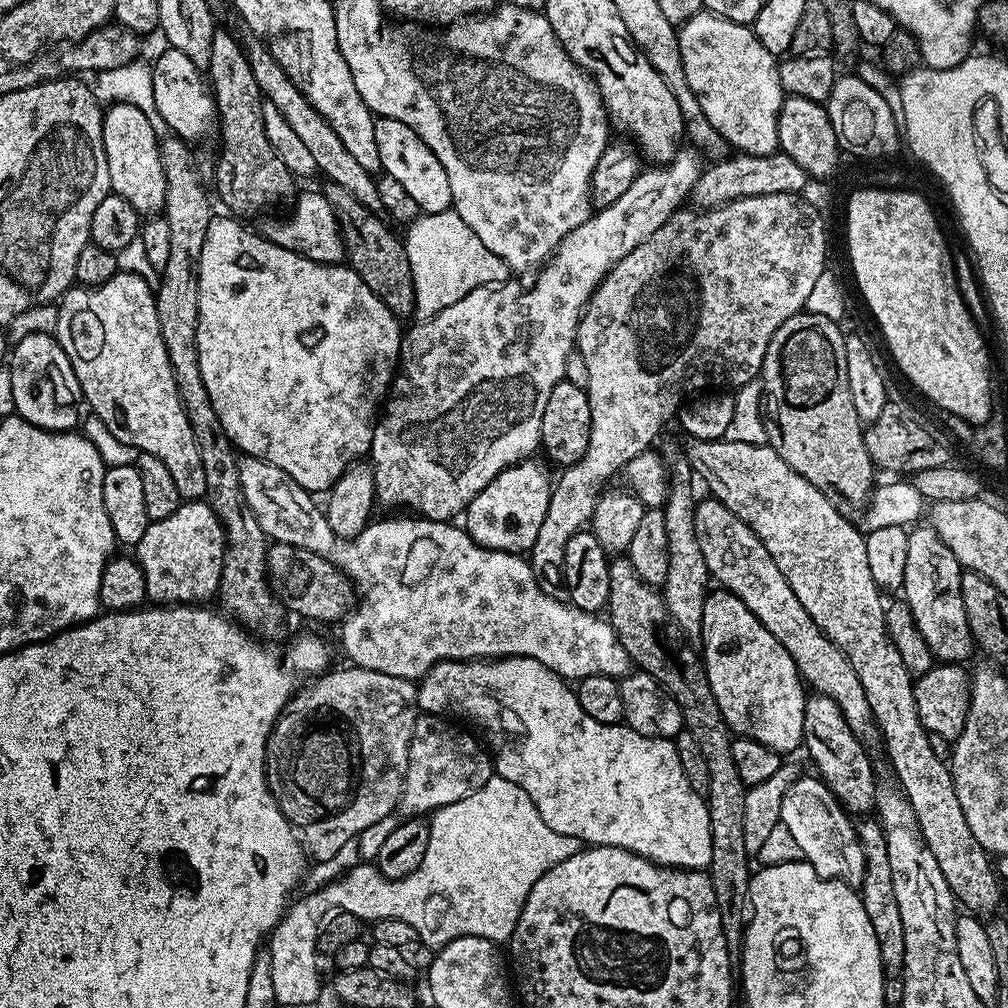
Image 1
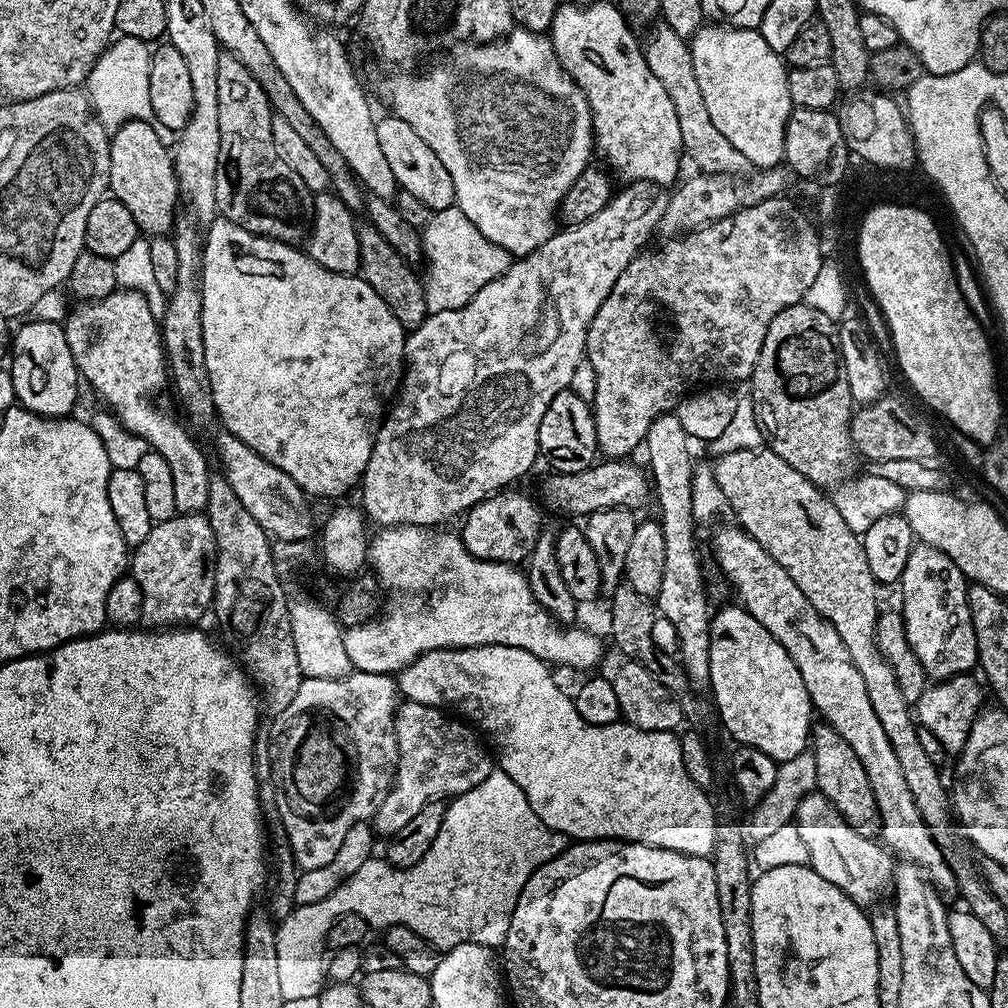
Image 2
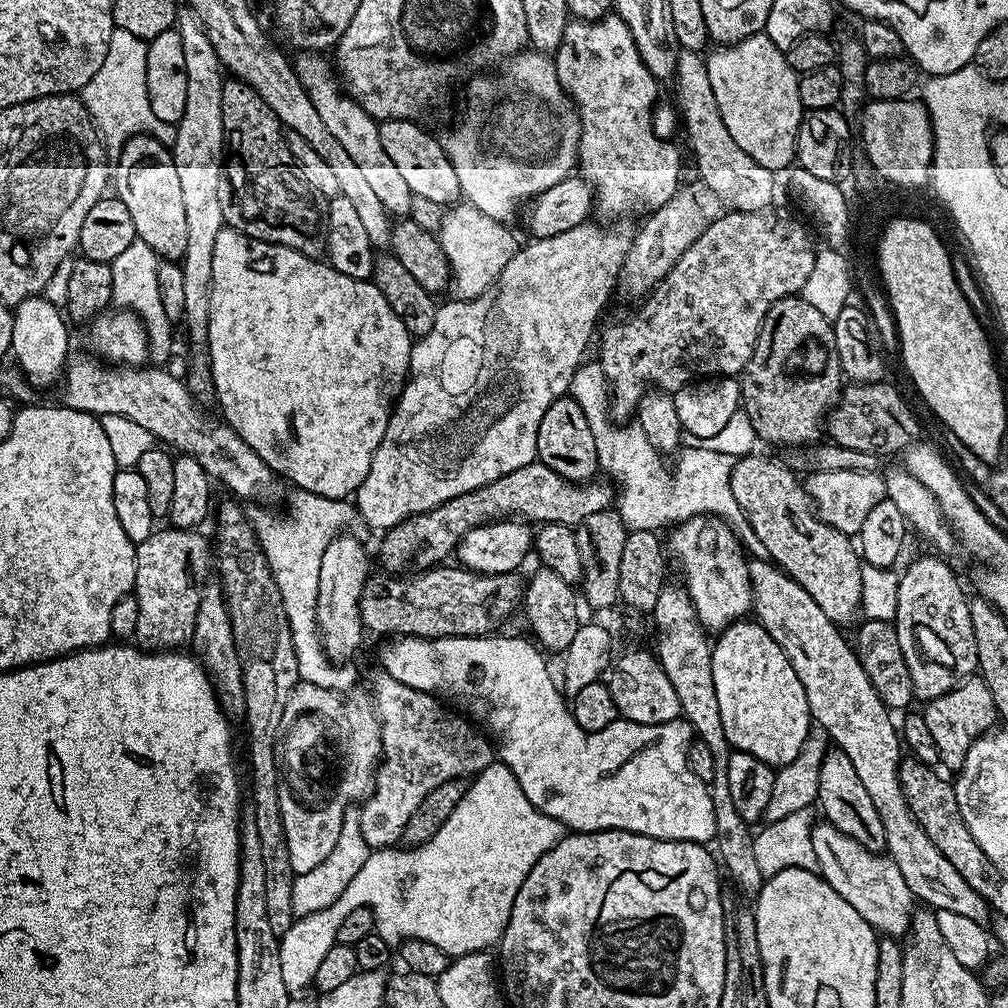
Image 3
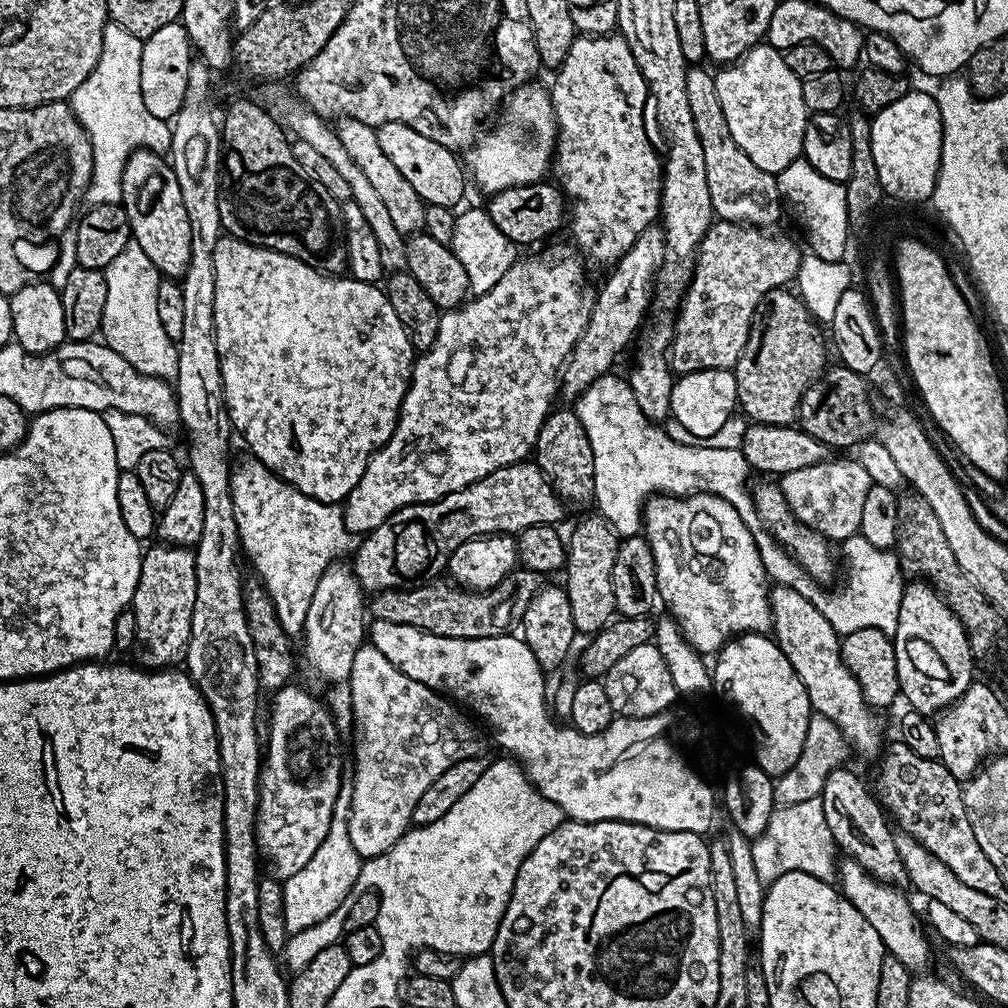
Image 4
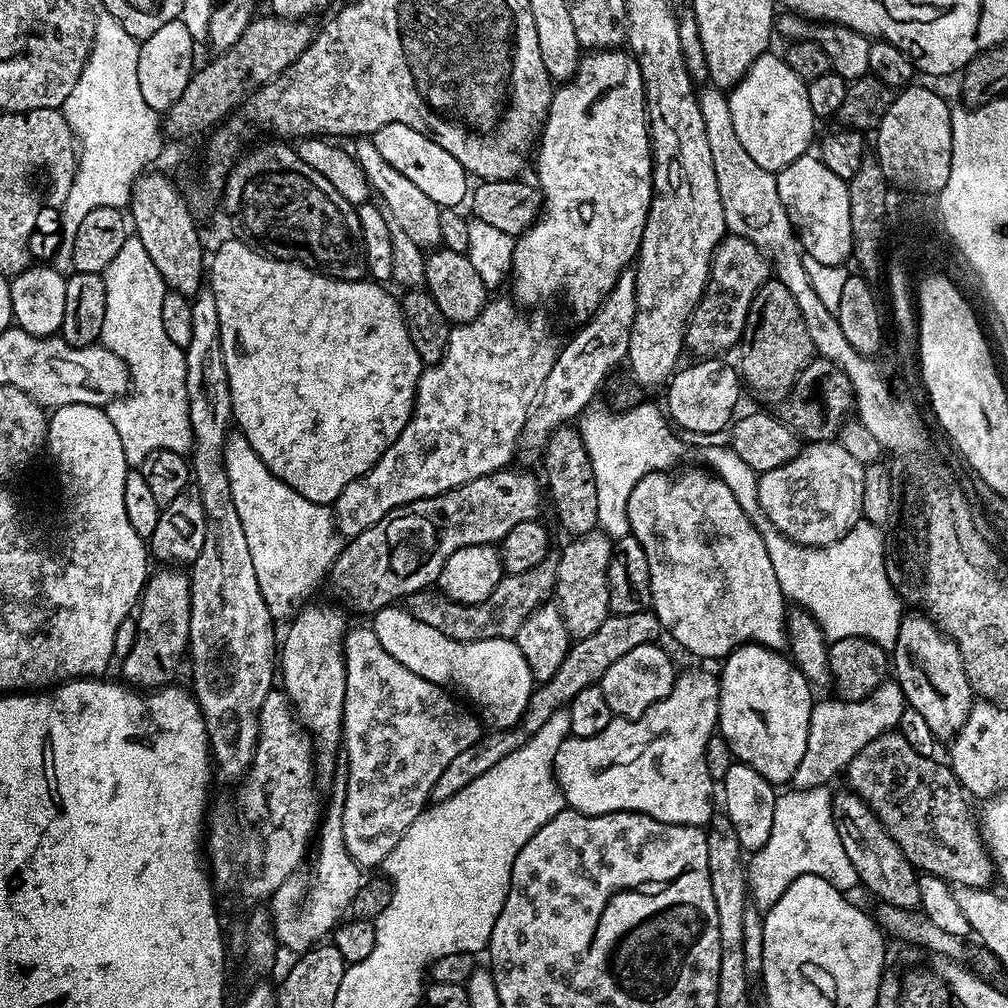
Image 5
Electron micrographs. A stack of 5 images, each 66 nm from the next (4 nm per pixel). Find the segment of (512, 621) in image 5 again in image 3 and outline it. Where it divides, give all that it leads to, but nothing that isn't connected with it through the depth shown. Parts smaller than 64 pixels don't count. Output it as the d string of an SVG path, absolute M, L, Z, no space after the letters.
M437 566L404 579L396 574L369 575L360 595L360 620L372 632L393 632L393 637L491 636L524 603L525 577L519 571L495 577L496 588L472 588L473 573L463 566Z

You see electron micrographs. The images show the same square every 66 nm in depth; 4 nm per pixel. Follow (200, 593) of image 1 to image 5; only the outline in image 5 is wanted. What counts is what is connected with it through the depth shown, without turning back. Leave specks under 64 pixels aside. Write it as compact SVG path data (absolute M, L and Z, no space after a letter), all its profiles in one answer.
M160 566L153 571L144 584L144 591L140 594L138 601L138 615L136 621L136 641L134 650L126 654L119 661L119 679L125 685L135 686L140 690L159 690L171 685L172 680L180 672L180 659L185 659L188 646L188 635L190 634L190 594L192 593L192 582L187 571L176 566Z

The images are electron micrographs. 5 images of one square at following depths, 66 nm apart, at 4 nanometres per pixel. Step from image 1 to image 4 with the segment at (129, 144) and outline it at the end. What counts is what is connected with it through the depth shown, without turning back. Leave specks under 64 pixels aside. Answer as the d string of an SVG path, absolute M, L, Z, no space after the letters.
M140 148L126 162L126 170L122 174L122 198L120 203L126 210L126 218L130 222L132 240L142 246L146 258L154 262L154 266L164 278L182 278L190 266L190 217L186 214L186 206L182 202L182 190L178 187L178 178L174 174L171 163L161 153L151 152L148 148Z

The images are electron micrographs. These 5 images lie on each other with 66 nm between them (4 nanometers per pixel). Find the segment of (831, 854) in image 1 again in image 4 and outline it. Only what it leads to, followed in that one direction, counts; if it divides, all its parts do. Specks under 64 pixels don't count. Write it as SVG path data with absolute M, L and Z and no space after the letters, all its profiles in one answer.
M841 859L838 864L838 888L848 901L878 930L878 938L882 938L884 951L889 956L898 958L902 966L906 966L909 972L916 974L928 964L928 940L916 921L916 912L912 904L903 896L899 887L884 884L878 878L871 876L856 860Z

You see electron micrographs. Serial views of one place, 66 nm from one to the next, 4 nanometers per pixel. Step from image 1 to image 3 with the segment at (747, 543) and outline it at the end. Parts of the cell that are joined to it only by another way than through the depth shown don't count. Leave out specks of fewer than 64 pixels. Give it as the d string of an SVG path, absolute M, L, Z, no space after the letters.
M756 558L749 563L748 573L752 583L752 606L755 619L782 646L786 658L790 658L790 666L794 666L794 674L798 674L798 682L802 682L802 690L806 690L806 702L808 703L809 717L818 725L824 733L830 737L831 743L839 751L854 762L854 771L862 781L862 786L866 786L866 791L870 794L870 799L874 801L874 810L878 810L878 818L882 818L882 830L886 830L886 842L884 843L886 855L893 860L902 870L902 878L906 878L906 886L910 886L913 897L920 900L921 905L932 910L951 910L954 914L966 914L966 918L974 918L974 922L984 924L989 919L990 909L984 899L974 890L970 890L970 885L950 862L930 842L926 830L914 818L910 806L904 797L904 791L900 785L900 762L902 759L902 736L892 725L890 709L880 701L880 695L874 690L866 670L862 670L862 662L856 657L856 649L839 632L838 624L826 616L818 603L814 602L810 594L806 592L794 580L788 576L776 564L764 558Z

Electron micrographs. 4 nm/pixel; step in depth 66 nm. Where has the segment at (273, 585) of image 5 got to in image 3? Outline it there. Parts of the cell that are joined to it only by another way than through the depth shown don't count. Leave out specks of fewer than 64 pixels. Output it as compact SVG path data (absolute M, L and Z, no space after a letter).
M299 490L293 493L284 516L276 512L253 511L250 519L262 546L262 554L266 554L266 562L274 574L274 582L278 582L278 594L282 594L286 618L290 618L290 638L294 638L294 654L298 658L301 681L322 686L322 690L344 694L357 687L355 663L334 662L324 653L324 642L316 625L318 570L322 570L322 554L326 554L326 546L330 546L330 542L334 542L334 538L345 529L361 527L362 521L355 503L348 500L322 498Z

